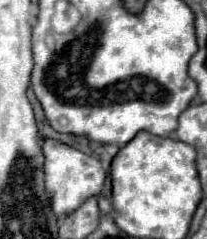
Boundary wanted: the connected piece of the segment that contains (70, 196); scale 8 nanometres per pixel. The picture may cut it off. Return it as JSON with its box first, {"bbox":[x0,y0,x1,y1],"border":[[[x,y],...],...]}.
{"bbox":[44,140,106,216],"border":[[[44,140],[44,182],[46,182],[46,190],[48,196],[52,196],[52,210],[56,216],[64,216],[72,210],[76,210],[76,206],[80,206],[86,198],[90,196],[98,196],[102,192],[104,186],[104,178],[106,172],[100,164],[98,158],[88,156],[72,146],[66,146],[62,142],[56,140]]]}

